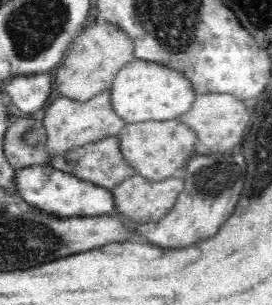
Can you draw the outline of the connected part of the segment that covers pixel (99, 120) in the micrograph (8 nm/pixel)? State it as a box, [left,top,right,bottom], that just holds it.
[44,89,126,157]

